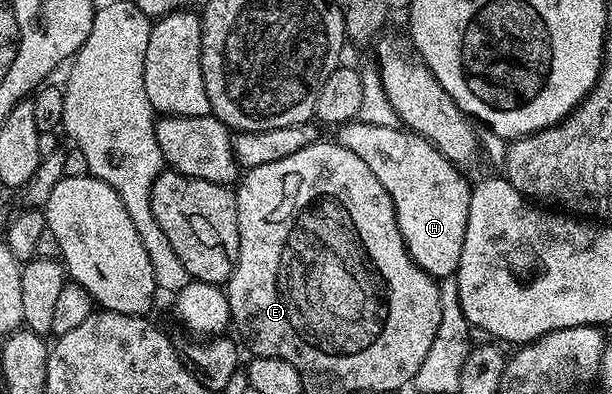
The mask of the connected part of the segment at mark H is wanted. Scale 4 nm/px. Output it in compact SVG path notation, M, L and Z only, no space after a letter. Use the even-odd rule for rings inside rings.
M350 121L336 129L336 143L351 149L387 189L409 256L431 276L456 275L471 205L471 183L461 176L462 168L429 139L400 126L383 128Z

